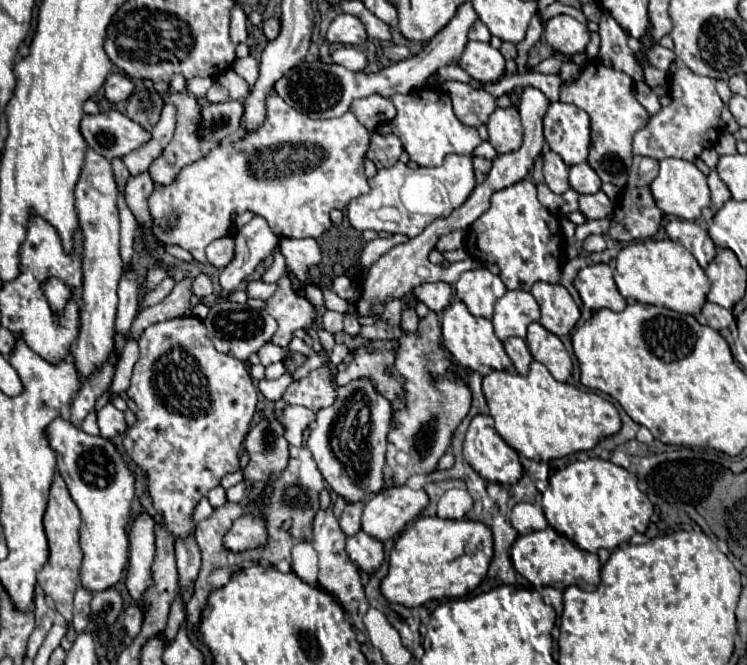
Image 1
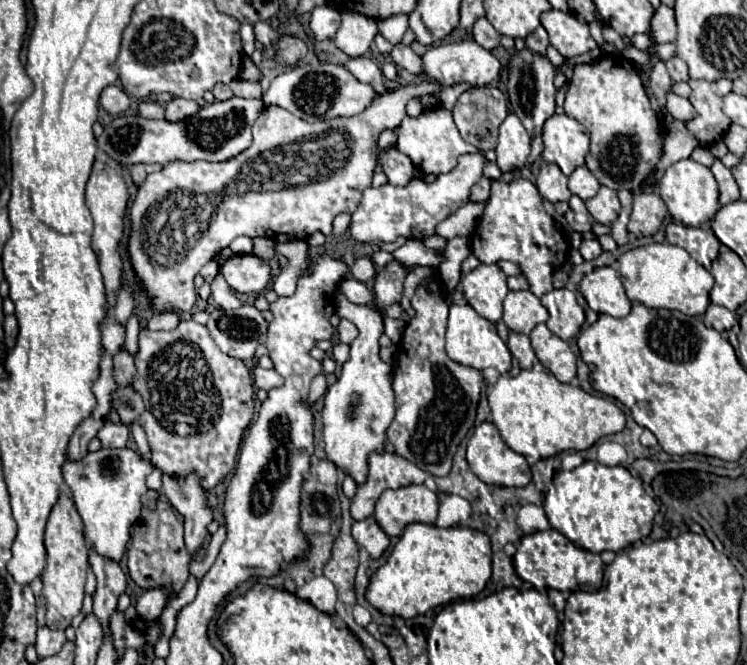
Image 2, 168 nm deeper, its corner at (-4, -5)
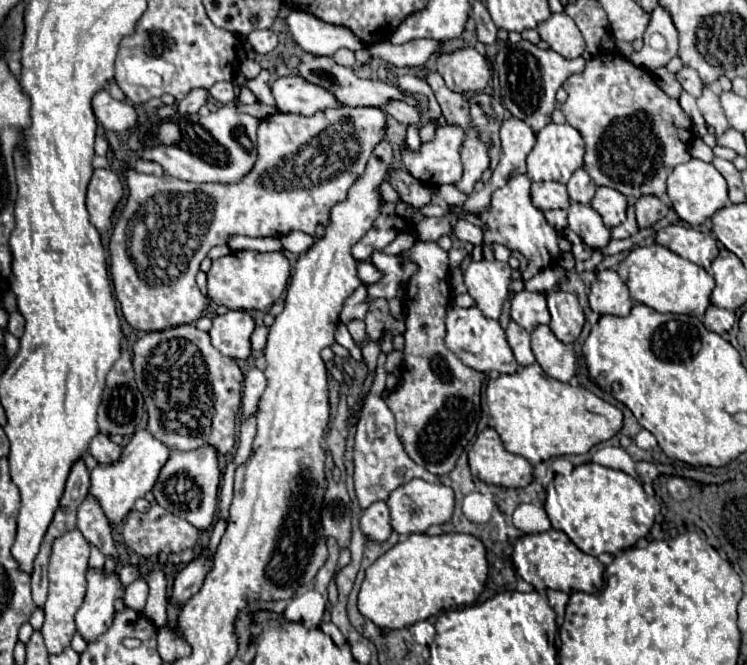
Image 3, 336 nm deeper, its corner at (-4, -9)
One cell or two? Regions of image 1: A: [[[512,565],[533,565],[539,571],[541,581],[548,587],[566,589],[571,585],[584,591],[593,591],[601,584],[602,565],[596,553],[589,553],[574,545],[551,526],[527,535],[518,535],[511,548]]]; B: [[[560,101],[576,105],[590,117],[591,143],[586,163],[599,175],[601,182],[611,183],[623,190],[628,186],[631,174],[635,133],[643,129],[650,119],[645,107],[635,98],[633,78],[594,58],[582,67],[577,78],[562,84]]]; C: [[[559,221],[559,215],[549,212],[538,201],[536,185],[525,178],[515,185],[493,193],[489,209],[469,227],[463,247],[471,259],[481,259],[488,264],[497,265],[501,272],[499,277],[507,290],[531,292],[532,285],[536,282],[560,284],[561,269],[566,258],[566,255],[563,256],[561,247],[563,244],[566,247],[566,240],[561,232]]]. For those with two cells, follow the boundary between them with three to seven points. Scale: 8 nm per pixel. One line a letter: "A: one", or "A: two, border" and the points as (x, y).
A: one
B: one
C: one

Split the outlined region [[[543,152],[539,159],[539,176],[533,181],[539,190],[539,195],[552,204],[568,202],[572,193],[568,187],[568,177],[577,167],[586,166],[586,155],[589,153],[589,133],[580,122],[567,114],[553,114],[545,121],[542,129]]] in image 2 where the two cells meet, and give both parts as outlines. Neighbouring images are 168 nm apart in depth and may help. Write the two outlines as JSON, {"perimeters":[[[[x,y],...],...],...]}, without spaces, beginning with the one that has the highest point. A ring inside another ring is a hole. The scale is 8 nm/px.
{"perimeters":[[[[553,114],[542,129],[543,152],[539,162],[556,164],[568,176],[577,167],[586,166],[589,133],[580,122],[567,114]]],[[[539,162],[539,176],[533,181],[539,190],[539,195],[552,204],[556,202],[568,202],[572,193],[568,187],[568,176],[565,176],[556,164]]]]}

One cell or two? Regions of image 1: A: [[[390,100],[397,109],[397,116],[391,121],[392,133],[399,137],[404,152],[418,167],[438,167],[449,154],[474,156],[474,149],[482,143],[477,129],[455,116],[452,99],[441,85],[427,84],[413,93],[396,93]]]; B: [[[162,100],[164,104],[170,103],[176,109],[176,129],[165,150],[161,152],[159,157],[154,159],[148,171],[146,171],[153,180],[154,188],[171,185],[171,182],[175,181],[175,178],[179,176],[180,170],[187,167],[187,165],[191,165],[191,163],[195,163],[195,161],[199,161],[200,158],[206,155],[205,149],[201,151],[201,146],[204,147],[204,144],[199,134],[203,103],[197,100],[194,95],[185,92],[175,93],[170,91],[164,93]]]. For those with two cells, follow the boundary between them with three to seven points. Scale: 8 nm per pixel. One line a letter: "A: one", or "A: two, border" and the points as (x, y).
A: one
B: one

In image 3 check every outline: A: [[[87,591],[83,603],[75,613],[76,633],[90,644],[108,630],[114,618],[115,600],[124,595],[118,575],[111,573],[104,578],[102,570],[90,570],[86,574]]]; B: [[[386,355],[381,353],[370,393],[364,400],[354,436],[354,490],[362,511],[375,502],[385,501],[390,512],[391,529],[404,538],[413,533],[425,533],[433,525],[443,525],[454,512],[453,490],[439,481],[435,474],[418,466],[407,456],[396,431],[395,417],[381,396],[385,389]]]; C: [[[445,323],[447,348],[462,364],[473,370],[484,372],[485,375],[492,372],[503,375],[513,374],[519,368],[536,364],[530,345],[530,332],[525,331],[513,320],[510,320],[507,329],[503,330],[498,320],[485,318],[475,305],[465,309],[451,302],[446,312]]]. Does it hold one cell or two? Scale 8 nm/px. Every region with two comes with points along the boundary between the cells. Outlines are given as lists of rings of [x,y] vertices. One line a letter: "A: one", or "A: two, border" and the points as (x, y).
A: one
B: two, border (440, 481), (429, 482), (425, 479), (413, 478), (395, 487), (385, 500)
C: two, border (505, 329), (506, 341), (519, 367)

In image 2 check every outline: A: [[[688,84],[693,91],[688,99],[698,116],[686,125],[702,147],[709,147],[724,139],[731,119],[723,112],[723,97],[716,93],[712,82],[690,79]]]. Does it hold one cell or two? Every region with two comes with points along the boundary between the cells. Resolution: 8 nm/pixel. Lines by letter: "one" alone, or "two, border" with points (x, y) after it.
A: one

